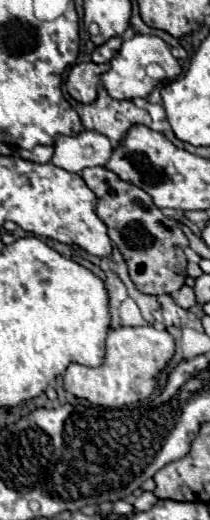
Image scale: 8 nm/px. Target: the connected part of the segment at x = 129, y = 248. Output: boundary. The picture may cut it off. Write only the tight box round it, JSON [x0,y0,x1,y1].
[81,166,189,296]

